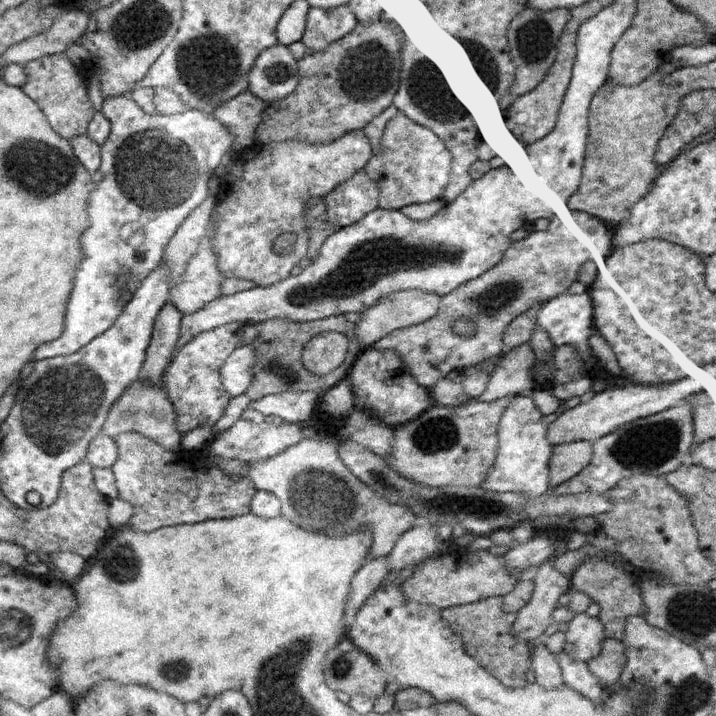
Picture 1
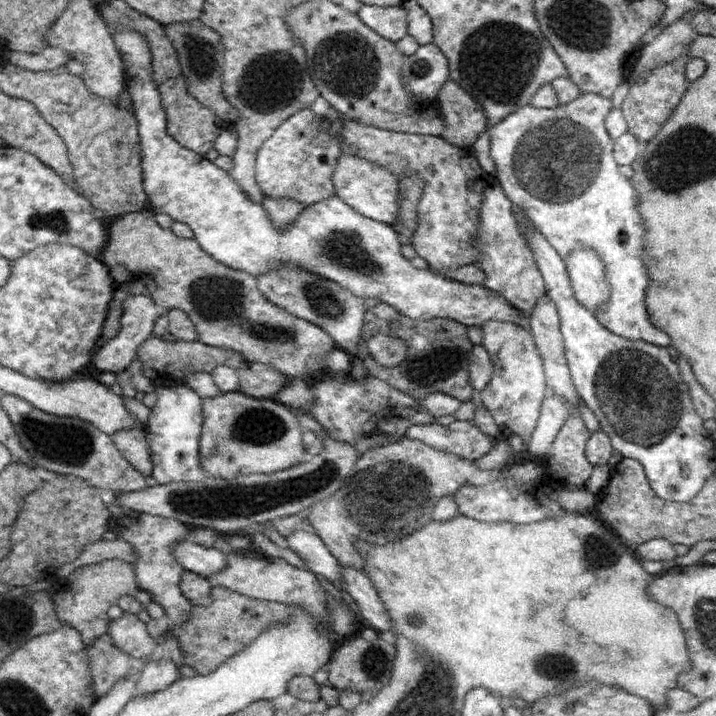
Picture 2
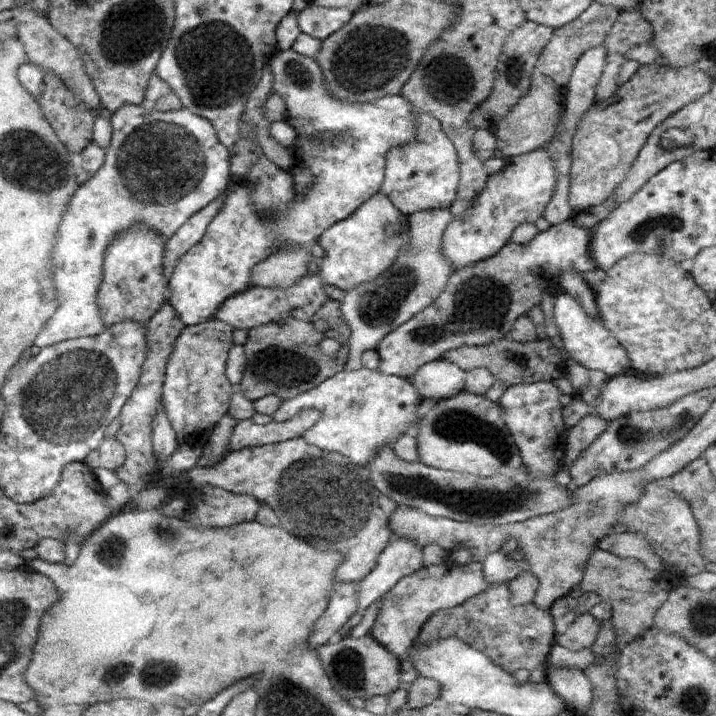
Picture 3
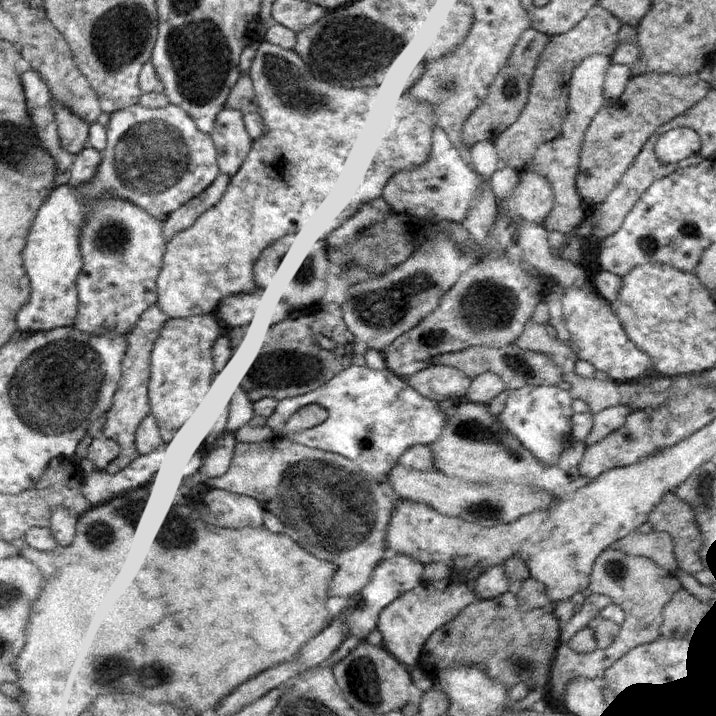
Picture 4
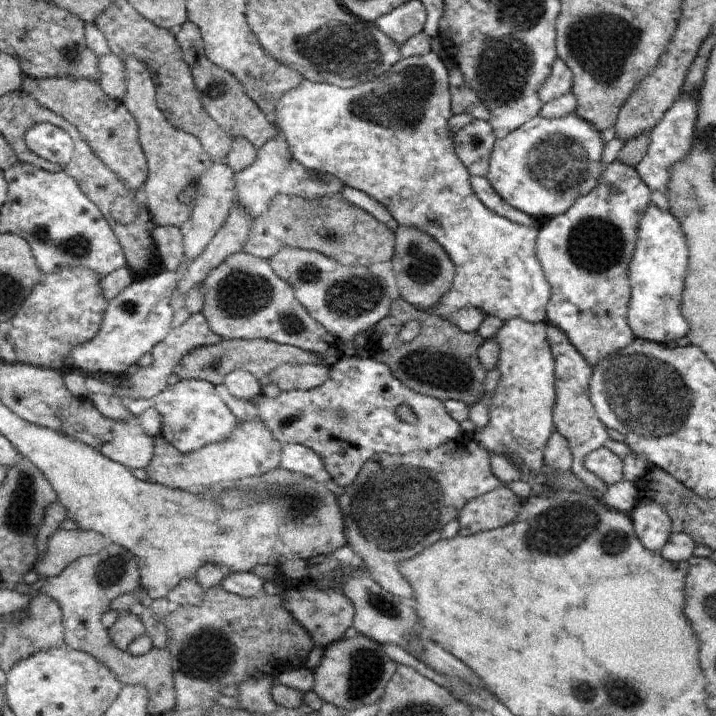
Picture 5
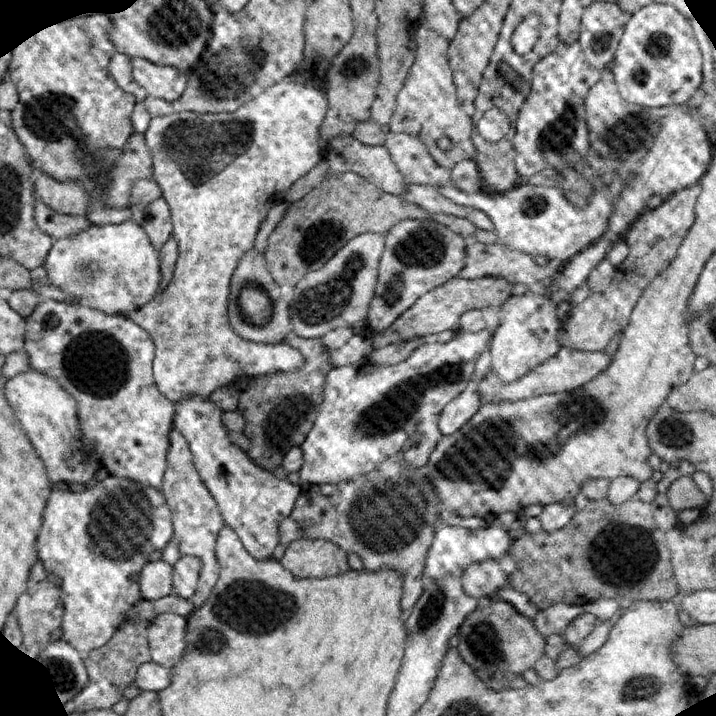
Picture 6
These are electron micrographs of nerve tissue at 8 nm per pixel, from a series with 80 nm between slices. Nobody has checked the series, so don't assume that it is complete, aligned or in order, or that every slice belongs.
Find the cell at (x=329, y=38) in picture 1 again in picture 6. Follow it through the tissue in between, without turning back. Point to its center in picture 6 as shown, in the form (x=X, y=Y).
(x=166, y=83)

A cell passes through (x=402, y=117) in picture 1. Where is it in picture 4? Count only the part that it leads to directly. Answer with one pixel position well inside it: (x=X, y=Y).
(x=443, y=188)

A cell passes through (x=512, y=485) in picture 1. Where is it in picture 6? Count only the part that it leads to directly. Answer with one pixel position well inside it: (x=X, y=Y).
(x=529, y=335)

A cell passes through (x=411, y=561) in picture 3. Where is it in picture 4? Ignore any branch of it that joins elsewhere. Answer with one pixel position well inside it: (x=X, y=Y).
(x=399, y=573)

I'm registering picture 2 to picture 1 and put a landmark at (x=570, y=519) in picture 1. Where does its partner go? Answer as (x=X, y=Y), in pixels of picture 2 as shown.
(x=135, y=516)

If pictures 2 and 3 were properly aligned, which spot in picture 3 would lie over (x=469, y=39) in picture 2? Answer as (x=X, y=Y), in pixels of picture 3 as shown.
(x=244, y=39)

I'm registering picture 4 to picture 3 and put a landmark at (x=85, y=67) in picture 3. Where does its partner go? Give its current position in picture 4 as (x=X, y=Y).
(x=87, y=65)

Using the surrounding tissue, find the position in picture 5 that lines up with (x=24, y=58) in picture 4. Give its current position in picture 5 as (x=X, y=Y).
(x=695, y=59)

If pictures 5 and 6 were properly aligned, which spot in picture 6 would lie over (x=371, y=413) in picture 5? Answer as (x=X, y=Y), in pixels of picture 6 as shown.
(x=372, y=412)

